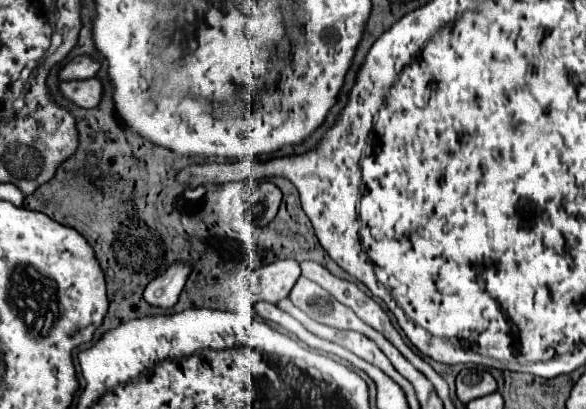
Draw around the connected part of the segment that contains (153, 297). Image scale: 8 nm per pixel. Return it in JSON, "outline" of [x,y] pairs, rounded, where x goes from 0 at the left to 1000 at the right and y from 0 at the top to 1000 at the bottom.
{"outline":[[[297,645],[280,670],[263,680],[246,704],[246,733],[256,748],[270,753],[294,753],[304,738],[304,719],[314,704],[314,689],[324,670],[324,655],[317,645]]]}

